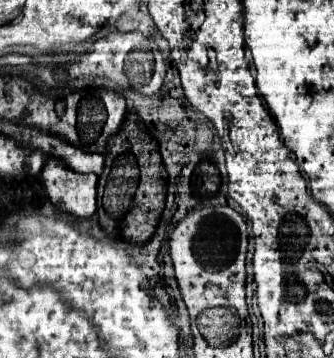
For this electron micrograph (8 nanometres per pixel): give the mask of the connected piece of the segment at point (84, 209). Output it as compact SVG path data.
M49 158L41 170L51 202L63 212L89 218L97 208L97 174L77 174L59 158Z

